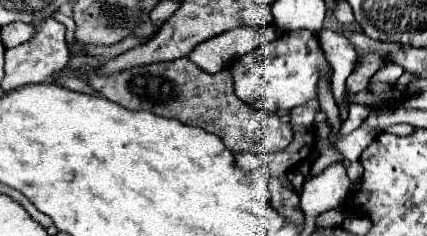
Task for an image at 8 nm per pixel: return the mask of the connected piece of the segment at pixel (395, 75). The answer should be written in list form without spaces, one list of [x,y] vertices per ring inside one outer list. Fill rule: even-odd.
[[[388,64],[384,66],[384,70],[380,70],[380,74],[374,74],[372,82],[388,82],[388,84],[394,84],[398,82],[398,78],[404,74],[404,70],[396,64]]]

